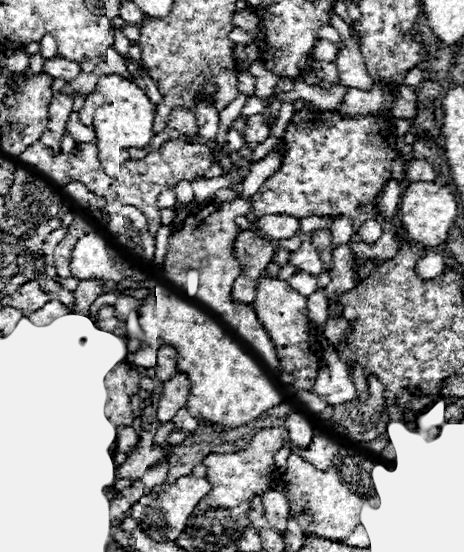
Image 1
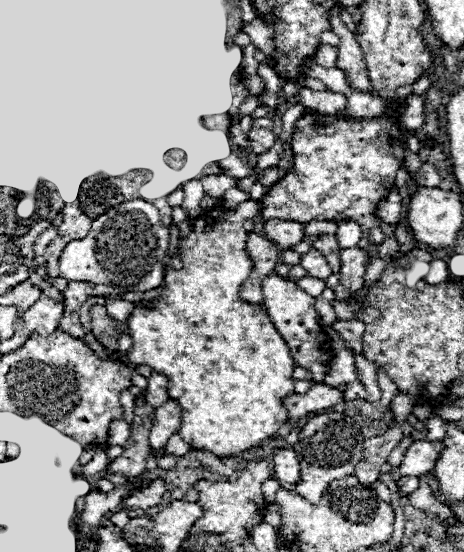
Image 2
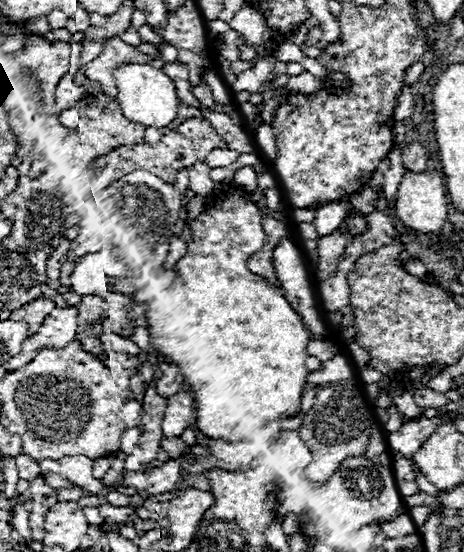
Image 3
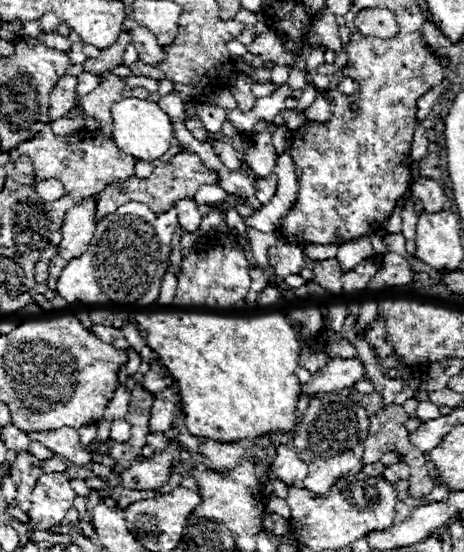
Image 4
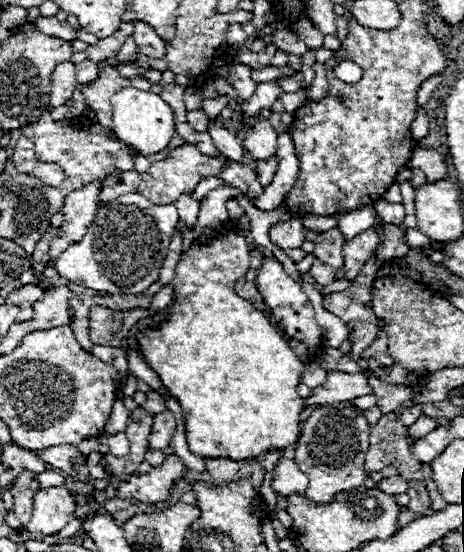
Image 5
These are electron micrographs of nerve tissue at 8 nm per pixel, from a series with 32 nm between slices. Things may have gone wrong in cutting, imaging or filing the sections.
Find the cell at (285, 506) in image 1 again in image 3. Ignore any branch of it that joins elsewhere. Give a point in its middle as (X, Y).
(277, 539)

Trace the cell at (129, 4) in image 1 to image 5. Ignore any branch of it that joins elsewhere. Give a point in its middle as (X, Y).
(148, 42)

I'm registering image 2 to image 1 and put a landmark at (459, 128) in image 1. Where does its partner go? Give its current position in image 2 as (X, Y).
(463, 135)

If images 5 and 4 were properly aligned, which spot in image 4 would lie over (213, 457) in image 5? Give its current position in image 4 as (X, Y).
(213, 442)

